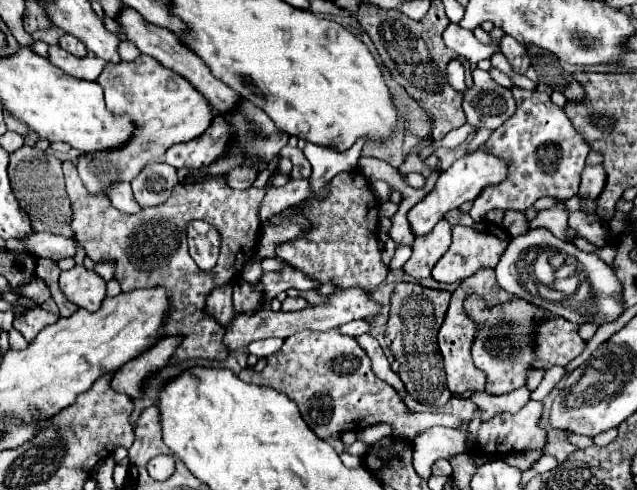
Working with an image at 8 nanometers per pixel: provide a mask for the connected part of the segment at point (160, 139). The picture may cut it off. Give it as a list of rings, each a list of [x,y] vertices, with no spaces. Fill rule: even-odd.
[[[140,55],[136,61],[120,61],[120,63],[106,63],[100,79],[96,79],[104,89],[106,107],[114,115],[128,115],[134,123],[134,133],[124,147],[114,147],[108,151],[96,153],[82,153],[76,159],[78,175],[92,195],[108,193],[108,187],[118,181],[132,181],[144,165],[162,161],[164,151],[182,141],[190,141],[202,135],[210,121],[212,109],[206,99],[188,85],[186,79],[176,75],[174,71],[162,67],[156,59],[148,55]]]

